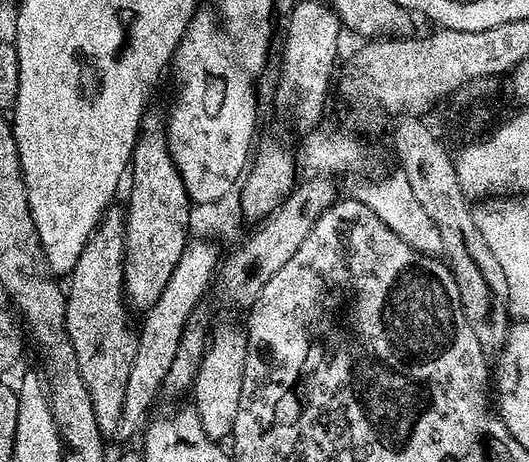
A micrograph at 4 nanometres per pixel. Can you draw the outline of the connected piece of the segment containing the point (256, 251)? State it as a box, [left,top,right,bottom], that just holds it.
[248,175,339,282]

